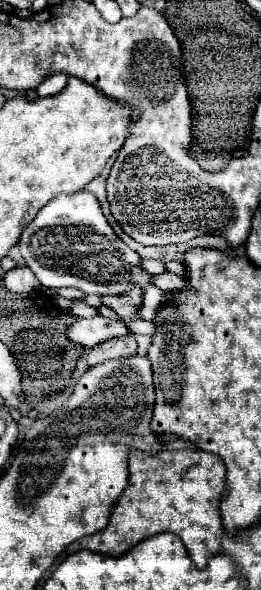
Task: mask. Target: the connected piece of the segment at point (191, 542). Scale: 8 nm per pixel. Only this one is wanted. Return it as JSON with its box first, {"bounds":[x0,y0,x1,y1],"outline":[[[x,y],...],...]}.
{"bounds":[67,450,225,568],"outline":[[[133,450],[129,472],[129,486],[115,504],[107,528],[71,544],[67,548],[69,554],[93,550],[105,556],[123,556],[131,546],[161,532],[177,534],[197,568],[203,568],[215,552],[221,552],[223,522],[219,498],[225,488],[225,464],[219,456],[203,450],[165,450],[157,456],[145,456]]]}

